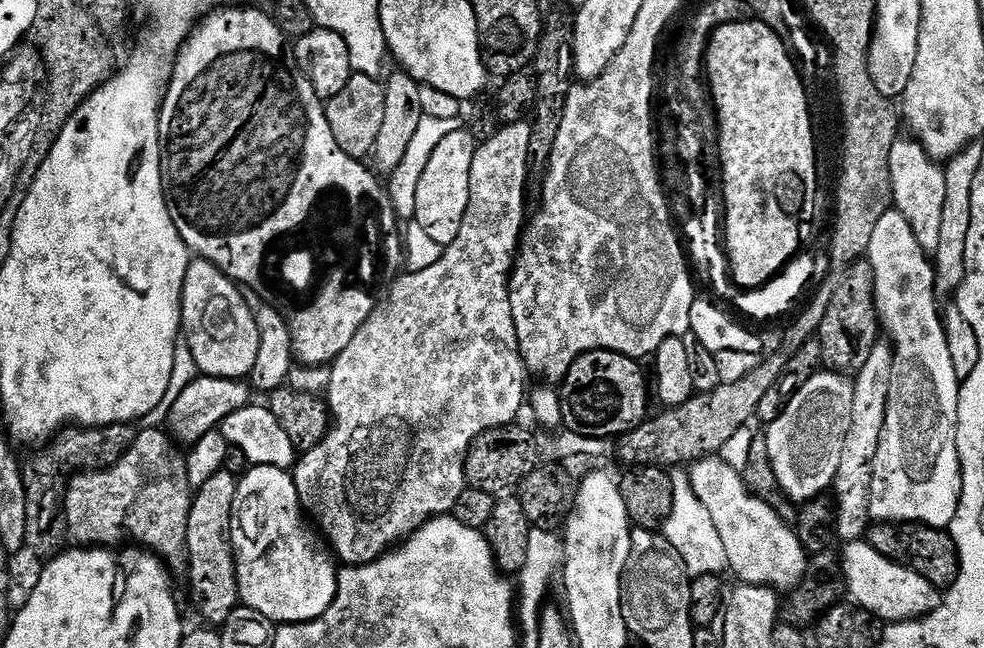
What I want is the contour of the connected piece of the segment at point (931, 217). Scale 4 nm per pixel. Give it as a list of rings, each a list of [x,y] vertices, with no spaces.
[[[897,142],[890,150],[890,174],[892,175],[892,204],[895,211],[910,222],[914,236],[922,250],[934,254],[941,241],[942,212],[946,201],[945,169],[928,155],[918,142]]]

